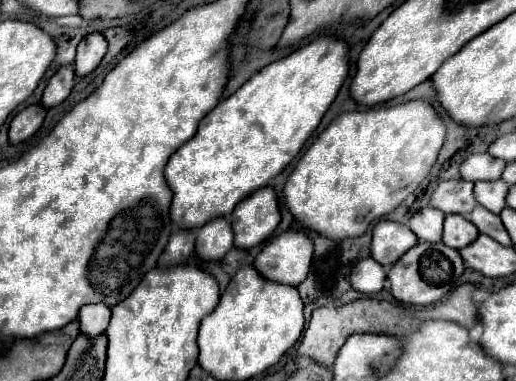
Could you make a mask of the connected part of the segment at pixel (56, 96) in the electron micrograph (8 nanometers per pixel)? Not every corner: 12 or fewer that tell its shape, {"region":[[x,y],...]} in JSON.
{"region":[[74,68],[60,70],[46,84],[46,108],[64,102],[74,86]]}

